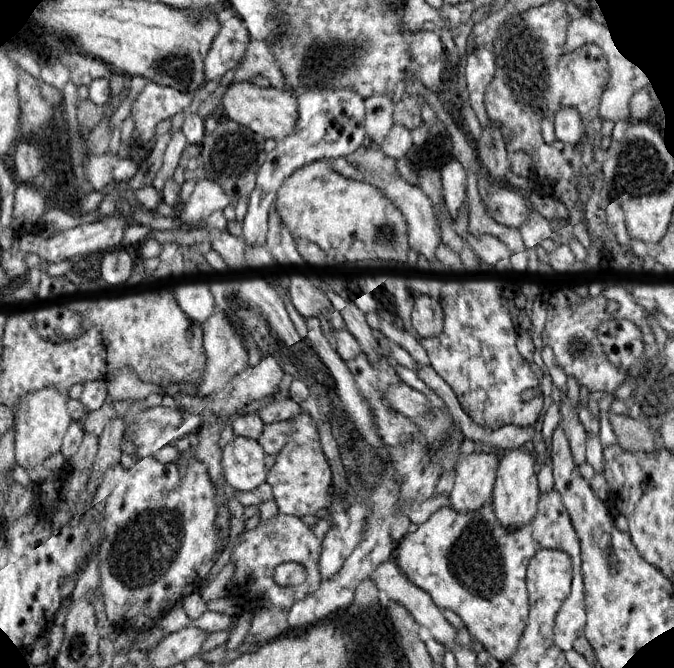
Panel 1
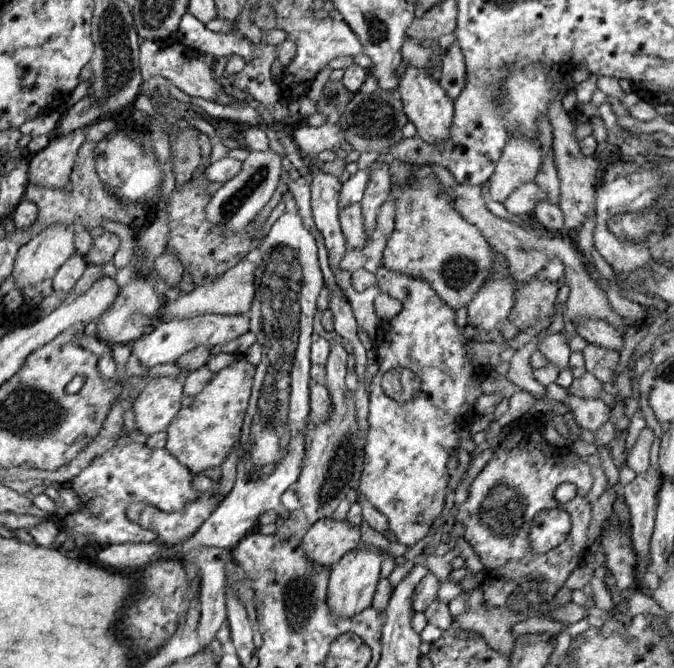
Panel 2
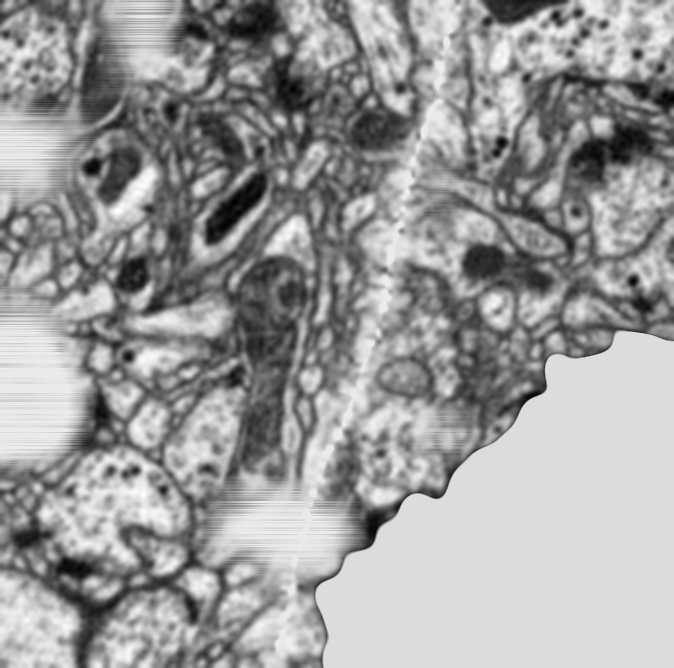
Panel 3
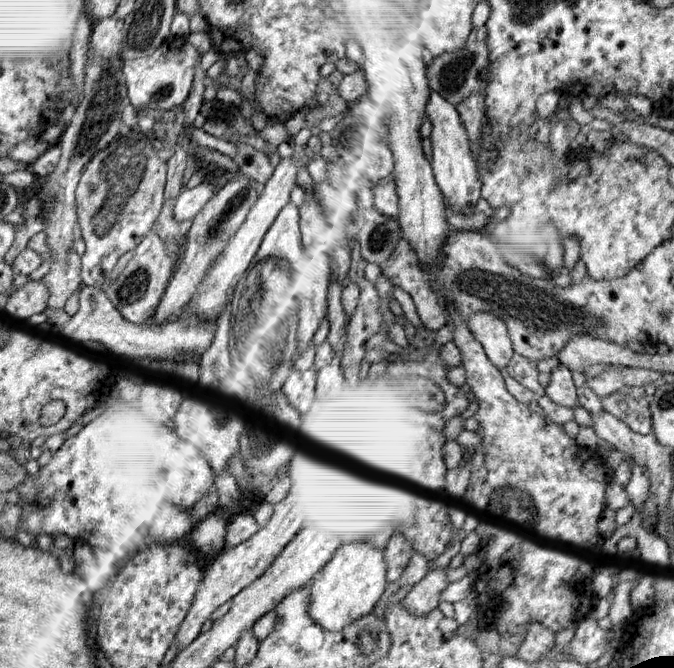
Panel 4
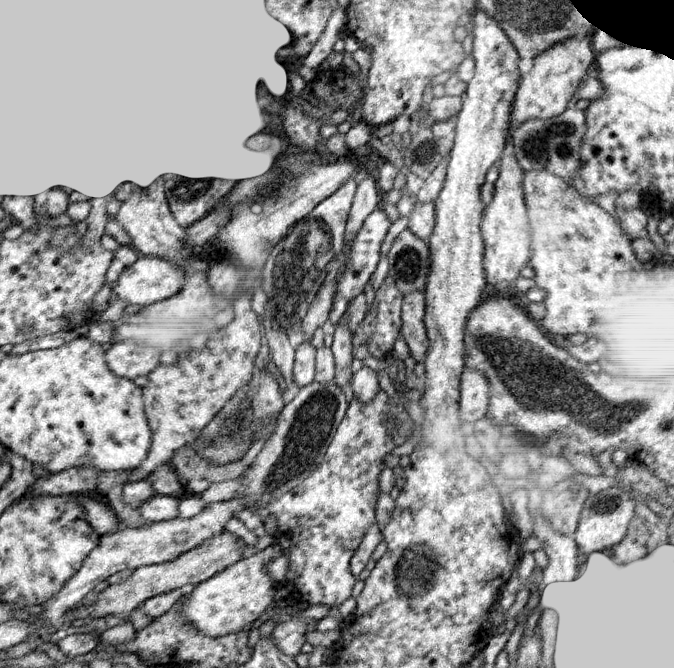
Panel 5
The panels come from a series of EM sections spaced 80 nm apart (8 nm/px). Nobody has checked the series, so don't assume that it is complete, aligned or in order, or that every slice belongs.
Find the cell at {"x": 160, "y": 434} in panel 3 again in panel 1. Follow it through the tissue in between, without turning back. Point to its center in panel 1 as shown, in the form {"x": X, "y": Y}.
{"x": 244, "y": 458}

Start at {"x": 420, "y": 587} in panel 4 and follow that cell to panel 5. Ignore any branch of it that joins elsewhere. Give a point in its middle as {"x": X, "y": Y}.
{"x": 289, "y": 636}

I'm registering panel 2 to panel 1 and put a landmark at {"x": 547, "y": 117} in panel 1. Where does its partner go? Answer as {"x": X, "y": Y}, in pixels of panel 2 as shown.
{"x": 667, "y": 271}

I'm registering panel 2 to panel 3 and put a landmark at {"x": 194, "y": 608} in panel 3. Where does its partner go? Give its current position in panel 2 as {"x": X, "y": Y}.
{"x": 204, "y": 581}

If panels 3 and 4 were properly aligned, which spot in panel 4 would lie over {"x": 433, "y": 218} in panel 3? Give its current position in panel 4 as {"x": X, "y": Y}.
{"x": 416, "y": 230}

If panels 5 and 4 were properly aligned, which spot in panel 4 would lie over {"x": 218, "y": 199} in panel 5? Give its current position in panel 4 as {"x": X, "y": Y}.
{"x": 162, "y": 284}

